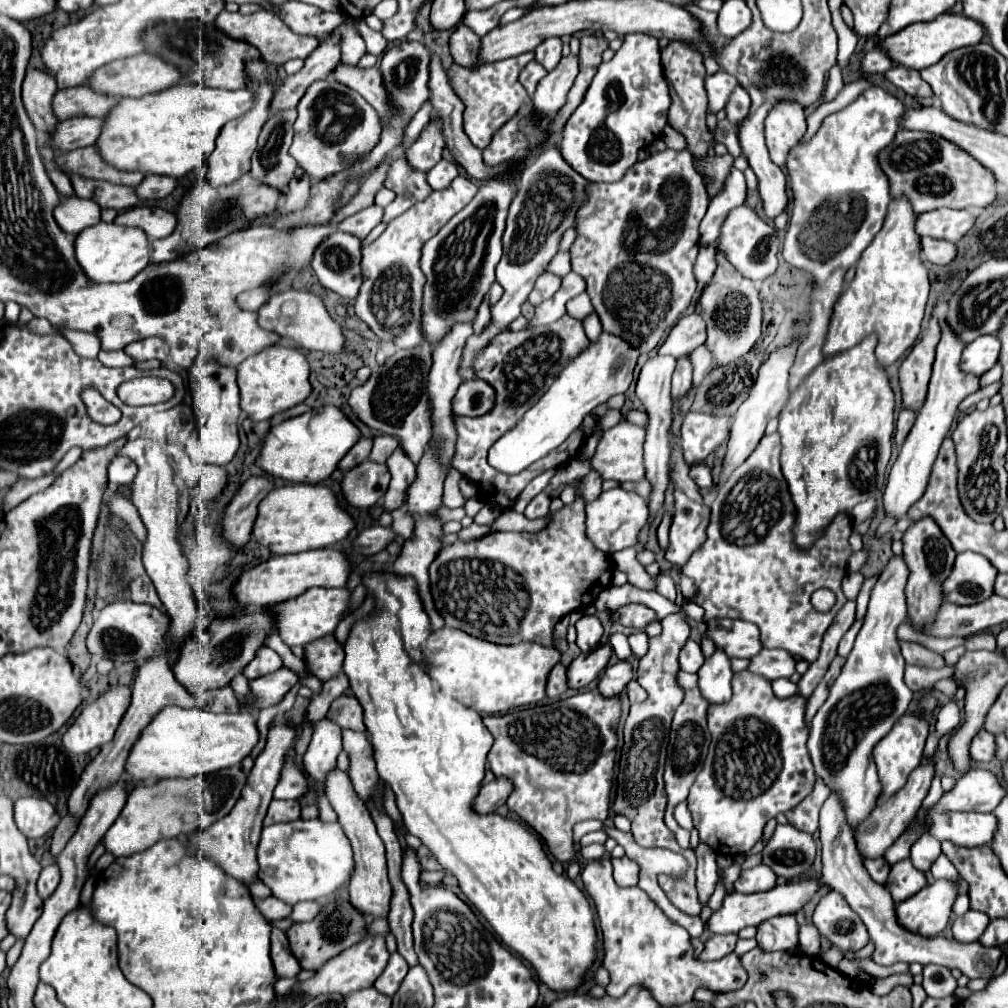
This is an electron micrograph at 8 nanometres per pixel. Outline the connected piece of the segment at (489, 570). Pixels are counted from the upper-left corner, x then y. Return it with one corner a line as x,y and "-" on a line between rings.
577,496
573,504
549,514
549,524
539,532
489,532
481,540
455,542
443,548
433,560
429,574
435,606
449,628
495,644
537,642
551,646
553,626
563,616
593,604
595,594
599,596
601,590
611,586
613,560
585,536
585,500

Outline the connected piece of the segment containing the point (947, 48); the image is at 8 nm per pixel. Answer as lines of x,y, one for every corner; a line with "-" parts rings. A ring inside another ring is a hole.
941,14
931,22
911,24
909,28
905,28
897,34
891,34
891,38
881,40
879,44
895,64
907,66
913,70
923,70
927,66
937,64
937,60
943,58
943,54
949,54
951,50
981,42
983,36
985,36
985,30
975,20
965,18
965,16
957,16
957,14

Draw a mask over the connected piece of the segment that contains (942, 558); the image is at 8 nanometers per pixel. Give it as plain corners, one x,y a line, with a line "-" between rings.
919,518
903,534
903,560
911,572
905,588
907,614
915,628
921,628
923,624
935,620
935,612
941,606
941,584
947,578
955,556
957,552
953,550
941,528
933,522
933,518

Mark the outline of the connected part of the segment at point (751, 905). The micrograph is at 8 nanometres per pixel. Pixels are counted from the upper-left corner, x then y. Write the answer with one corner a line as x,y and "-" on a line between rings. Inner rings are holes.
791,880
787,884
779,884
773,890
767,892
757,892
757,894
729,894
723,898
723,904
717,912
711,914
707,920
707,928
711,934
737,934
745,926
757,926
767,918
779,916
779,914
795,914
797,910
807,904
813,894
821,888
819,880

